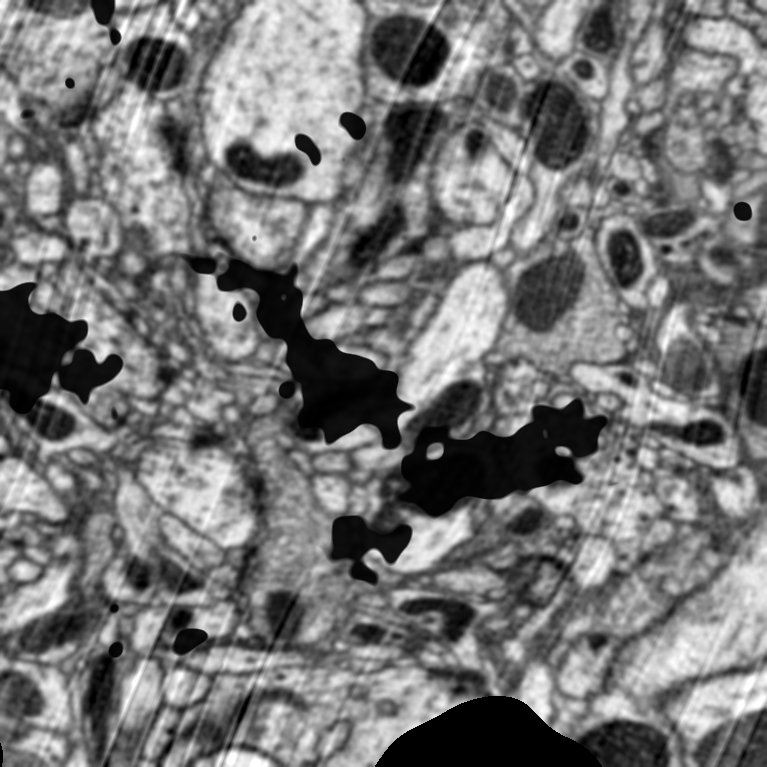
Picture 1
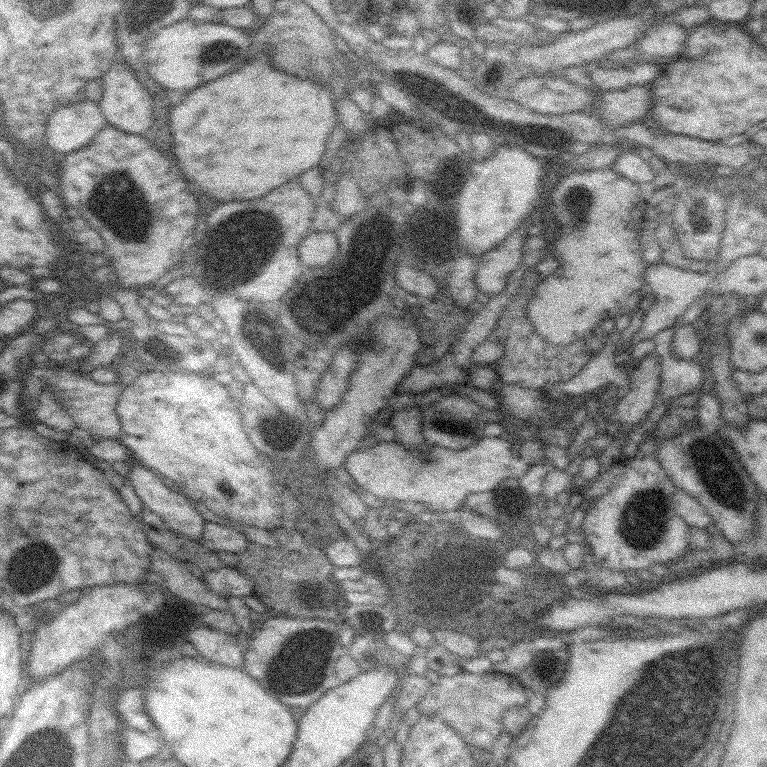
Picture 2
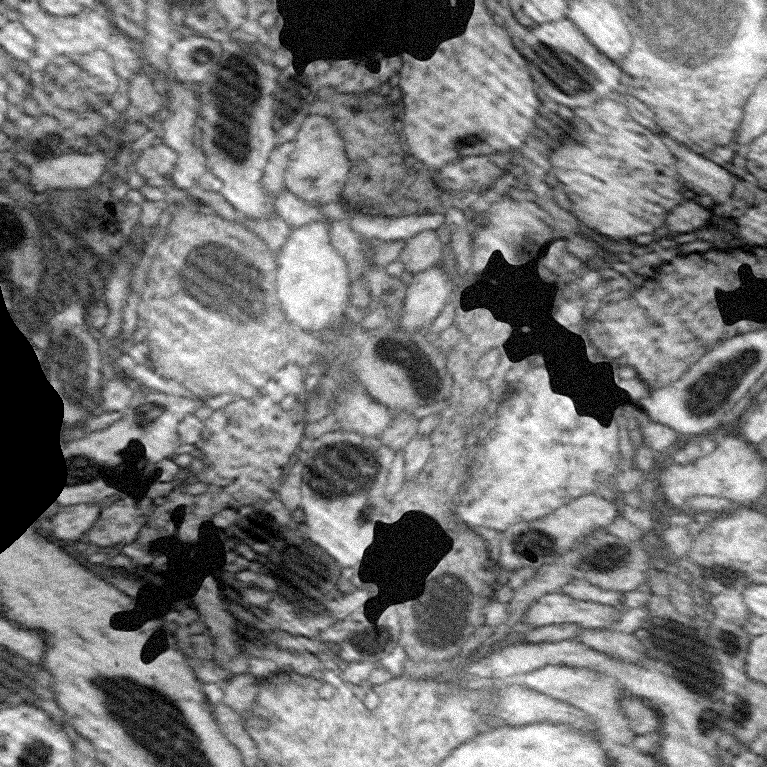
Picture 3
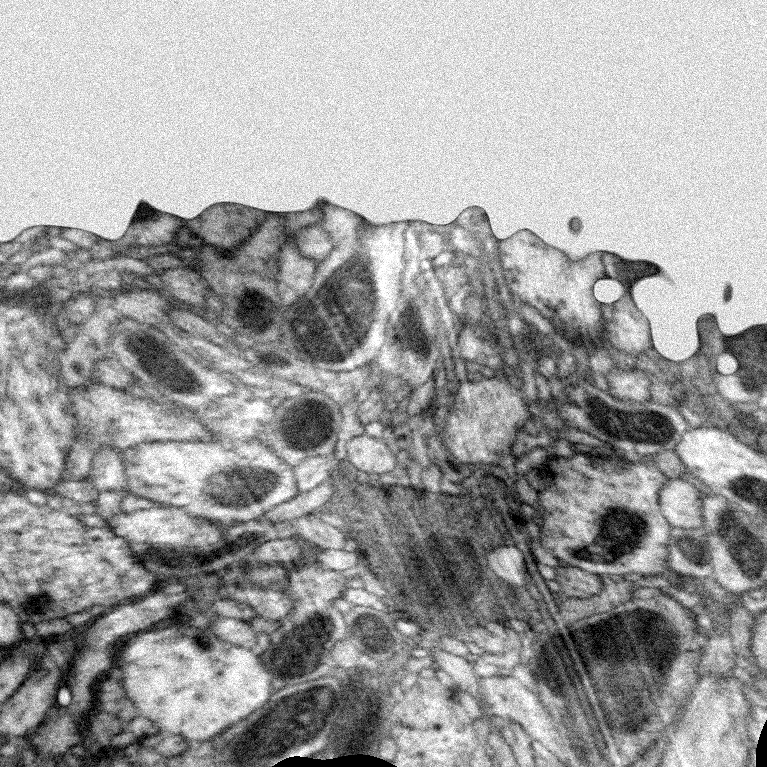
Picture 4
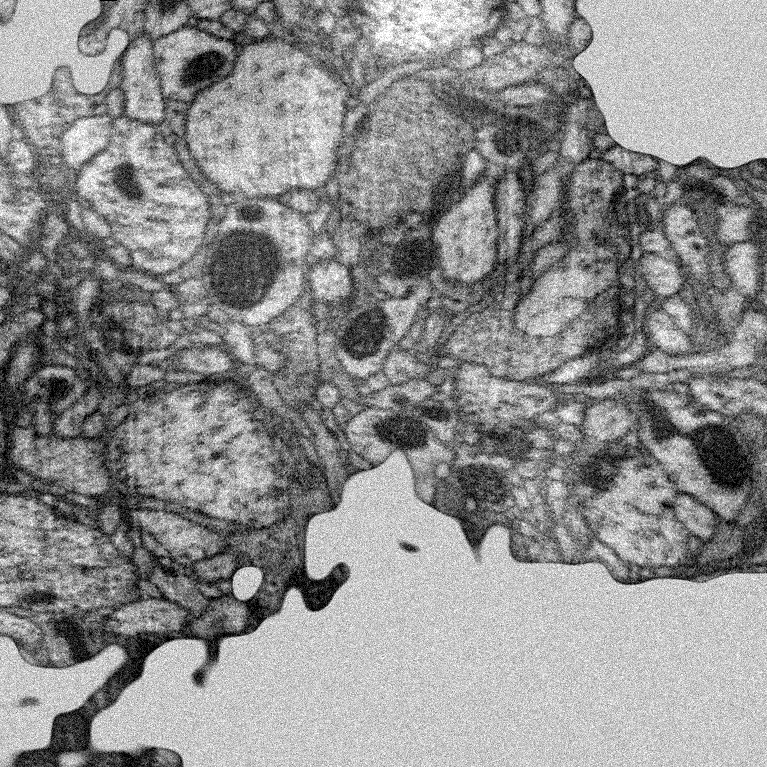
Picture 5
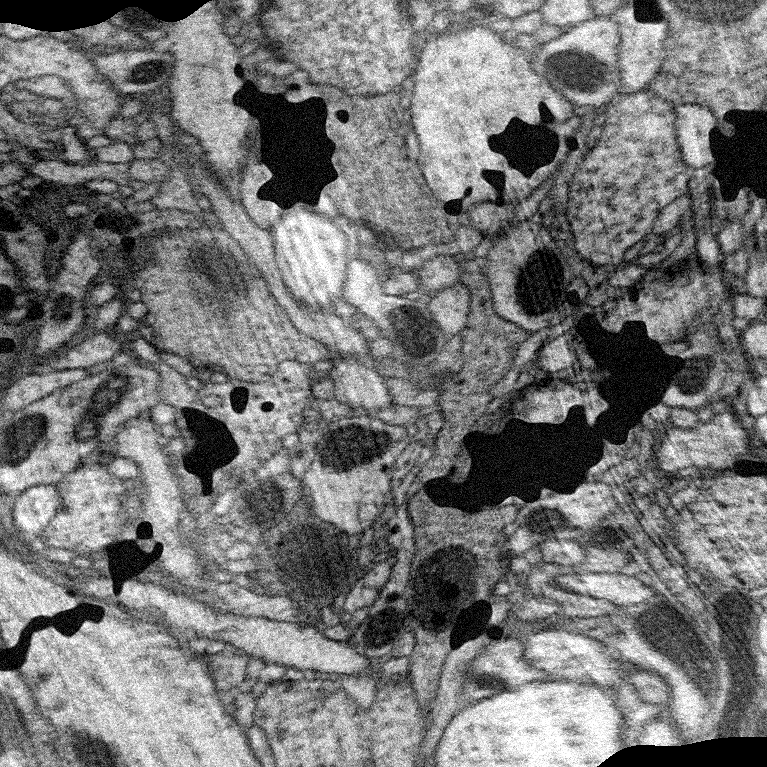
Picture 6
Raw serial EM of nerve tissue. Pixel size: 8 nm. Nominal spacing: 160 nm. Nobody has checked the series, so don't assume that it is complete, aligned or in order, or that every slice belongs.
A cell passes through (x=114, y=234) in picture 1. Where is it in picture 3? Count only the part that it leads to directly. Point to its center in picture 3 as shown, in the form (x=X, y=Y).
(x=691, y=215)

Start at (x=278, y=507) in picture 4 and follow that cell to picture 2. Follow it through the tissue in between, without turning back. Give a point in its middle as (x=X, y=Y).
(x=218, y=536)

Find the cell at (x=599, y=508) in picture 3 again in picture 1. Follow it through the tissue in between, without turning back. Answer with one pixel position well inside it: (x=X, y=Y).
(x=203, y=553)

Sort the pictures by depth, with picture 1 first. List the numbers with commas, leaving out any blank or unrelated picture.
1, 3, 6, 5, 2, 4

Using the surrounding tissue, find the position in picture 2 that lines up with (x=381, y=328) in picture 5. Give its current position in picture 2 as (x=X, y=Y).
(x=390, y=327)

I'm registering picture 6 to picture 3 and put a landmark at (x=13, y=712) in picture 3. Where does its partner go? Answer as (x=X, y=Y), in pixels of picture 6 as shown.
(x=26, y=763)

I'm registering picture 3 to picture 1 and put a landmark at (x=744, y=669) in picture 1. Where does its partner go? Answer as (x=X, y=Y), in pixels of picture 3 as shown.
(x=18, y=613)

